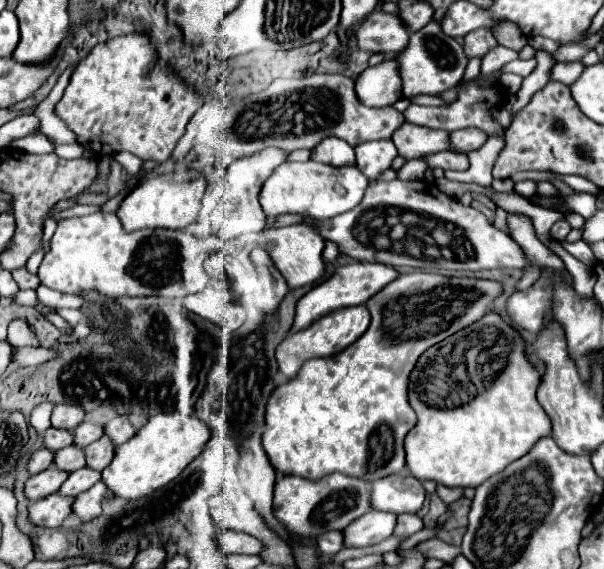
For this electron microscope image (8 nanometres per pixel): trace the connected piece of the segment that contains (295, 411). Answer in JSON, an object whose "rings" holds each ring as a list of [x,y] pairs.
{"rings":[[[412,272],[400,274],[366,306],[372,314],[370,328],[350,348],[330,358],[312,358],[286,384],[276,386],[266,404],[266,432],[262,446],[276,470],[318,480],[332,472],[358,476],[374,482],[382,476],[406,468],[404,438],[416,426],[416,414],[408,404],[408,378],[418,358],[434,344],[470,326],[492,310],[492,302],[502,294],[502,284],[476,278],[446,278],[440,274]]]}

